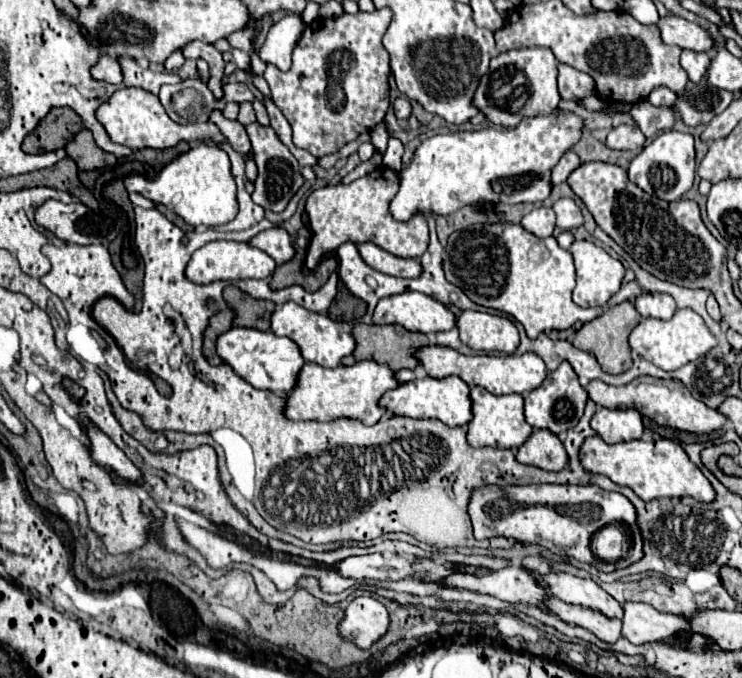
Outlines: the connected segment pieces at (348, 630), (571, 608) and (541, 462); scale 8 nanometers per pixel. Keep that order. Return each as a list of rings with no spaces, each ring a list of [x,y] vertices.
[[[356,597],[344,619],[340,621],[340,633],[354,641],[360,649],[370,649],[378,639],[382,639],[390,629],[390,617],[386,607],[374,597]]]
[[[550,597],[546,601],[546,605],[548,605],[550,613],[558,615],[562,621],[592,631],[604,643],[616,643],[622,637],[622,621],[620,619],[606,619],[598,611],[590,611],[586,607],[562,603],[560,599],[554,599],[554,597]]]
[[[534,429],[524,445],[518,447],[516,461],[544,471],[560,471],[568,463],[568,455],[562,441],[554,433],[546,429]]]

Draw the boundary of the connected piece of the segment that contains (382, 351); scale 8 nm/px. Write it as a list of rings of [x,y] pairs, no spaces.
[[[358,323],[352,327],[352,337],[356,341],[354,359],[374,359],[376,363],[388,365],[392,371],[396,369],[414,369],[418,361],[412,353],[428,345],[424,333],[408,331],[398,325],[364,325]]]

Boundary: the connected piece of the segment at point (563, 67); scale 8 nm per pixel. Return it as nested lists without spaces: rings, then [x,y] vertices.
[[[558,63],[558,93],[562,99],[584,99],[594,93],[594,79],[566,63]]]

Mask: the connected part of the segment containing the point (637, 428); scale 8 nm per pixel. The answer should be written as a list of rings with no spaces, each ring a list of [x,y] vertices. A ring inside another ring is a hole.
[[[600,407],[592,421],[592,429],[606,441],[606,443],[622,443],[622,441],[634,441],[640,439],[644,433],[642,415],[634,409],[606,409]]]

